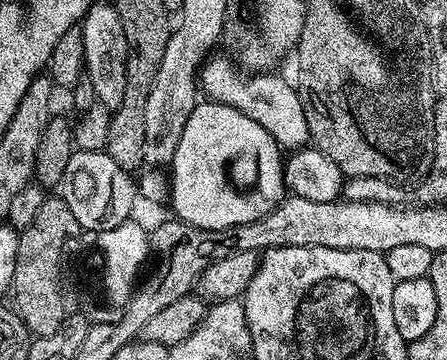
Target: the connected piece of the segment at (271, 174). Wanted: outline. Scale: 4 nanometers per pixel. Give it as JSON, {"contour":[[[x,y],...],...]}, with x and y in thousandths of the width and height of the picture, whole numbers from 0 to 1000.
{"contour":[[[445,281],[430,314],[421,314],[403,392],[394,392],[394,425],[376,458],[376,567],[405,619],[477,642],[555,625],[609,592],[642,531],[633,411],[591,347],[564,336],[564,325],[508,286]]]}

